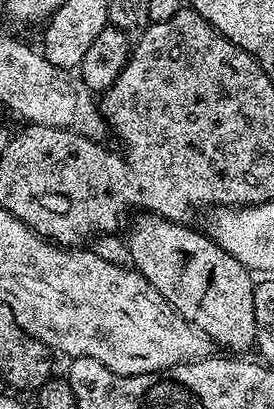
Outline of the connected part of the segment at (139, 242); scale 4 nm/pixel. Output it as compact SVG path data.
M152 213L138 214L138 219L133 224L130 222L127 242L129 245L129 258L132 266L163 297L182 315L187 322L195 324L207 337L213 340L218 348L230 347L230 352L245 353L248 347L252 348L257 342L257 326L255 325L255 286L254 276L227 249L223 249L214 239L210 239L204 230L196 231L189 227L188 222L176 223L164 219L161 215Z

